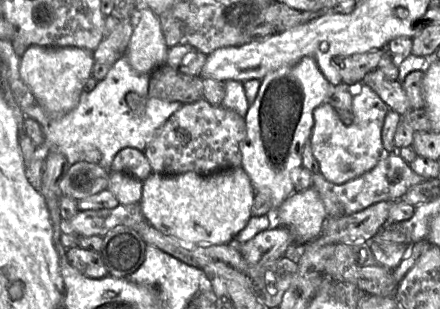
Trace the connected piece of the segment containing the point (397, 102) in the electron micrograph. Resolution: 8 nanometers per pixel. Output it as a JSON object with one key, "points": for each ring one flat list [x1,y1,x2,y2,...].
{"points":[[373,70,364,76,361,84,370,87,387,104,389,109,399,115,405,115,412,110,402,83,398,80,387,80,380,71]]}

